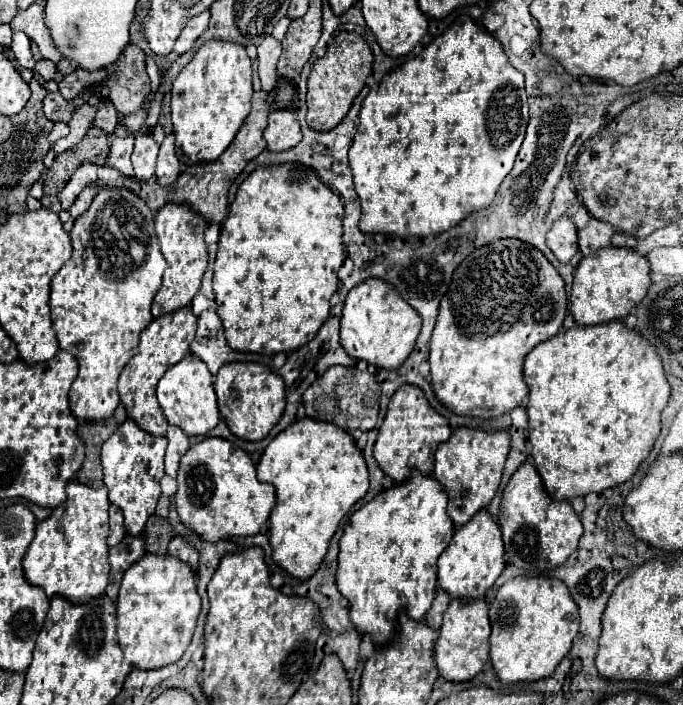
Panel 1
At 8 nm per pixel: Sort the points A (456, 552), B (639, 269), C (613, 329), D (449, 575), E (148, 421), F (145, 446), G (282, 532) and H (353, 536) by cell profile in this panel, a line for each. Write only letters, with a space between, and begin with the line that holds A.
A D
B
C
E
F
G
H

